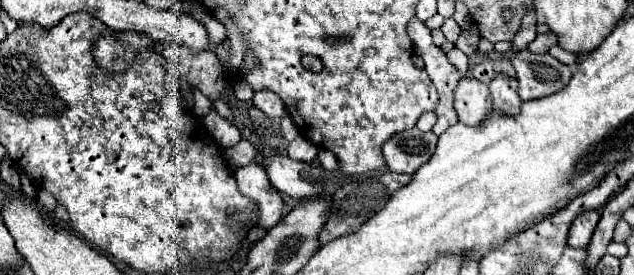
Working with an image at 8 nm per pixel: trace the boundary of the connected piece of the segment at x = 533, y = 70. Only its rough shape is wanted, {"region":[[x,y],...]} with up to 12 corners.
{"region":[[521,50],[509,62],[521,100],[555,94],[571,70],[551,54]]}

